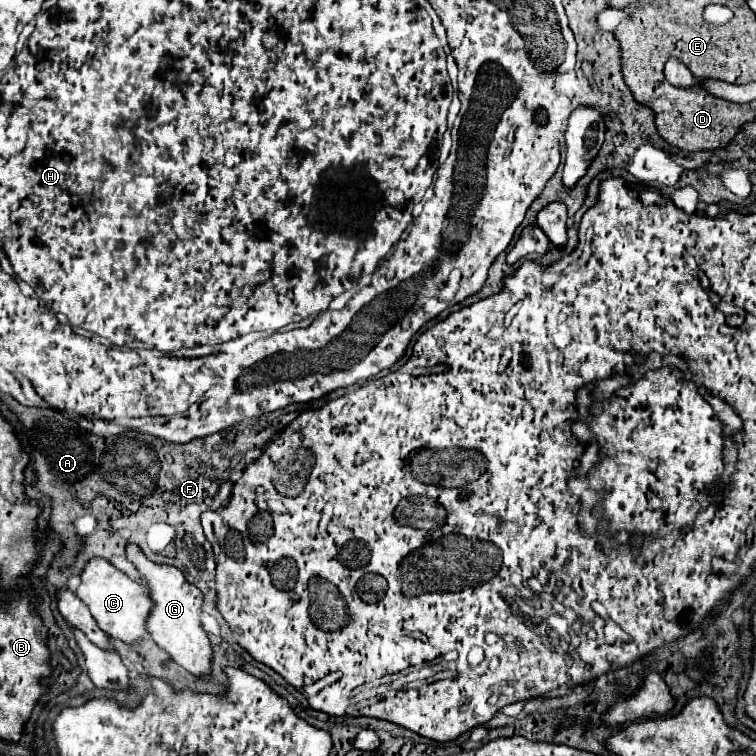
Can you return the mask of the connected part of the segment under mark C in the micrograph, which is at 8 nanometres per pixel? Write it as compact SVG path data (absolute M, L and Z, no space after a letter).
M104 558L88 560L80 574L80 580L82 582L74 594L88 606L96 624L108 636L114 636L124 642L136 642L142 640L142 636L146 636L146 618L152 602L138 582L134 582L128 574L124 574Z

